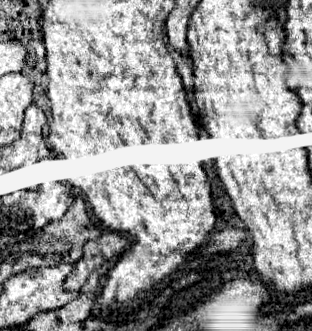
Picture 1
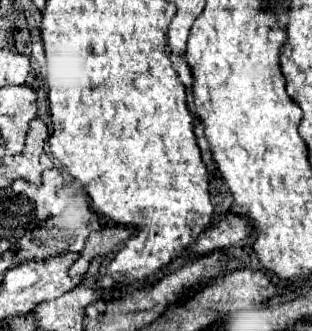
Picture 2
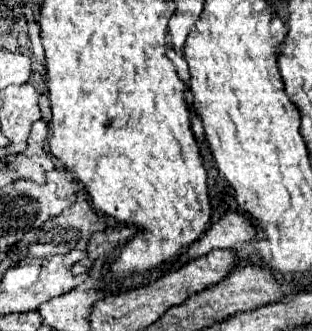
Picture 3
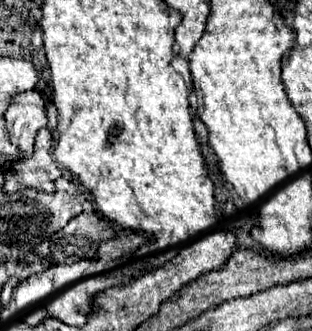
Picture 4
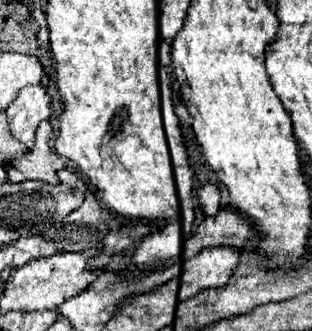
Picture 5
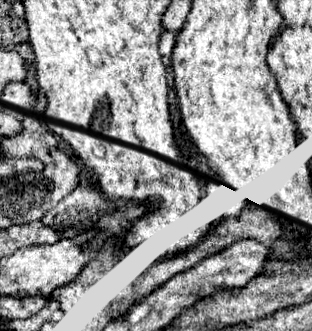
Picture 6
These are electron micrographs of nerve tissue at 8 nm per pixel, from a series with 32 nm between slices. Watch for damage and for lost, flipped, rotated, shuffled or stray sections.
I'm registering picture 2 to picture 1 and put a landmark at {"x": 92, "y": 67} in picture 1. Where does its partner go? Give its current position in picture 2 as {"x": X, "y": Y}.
{"x": 93, "y": 76}

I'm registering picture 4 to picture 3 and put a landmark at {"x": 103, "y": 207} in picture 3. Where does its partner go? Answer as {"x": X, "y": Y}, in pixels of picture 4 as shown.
{"x": 108, "y": 216}

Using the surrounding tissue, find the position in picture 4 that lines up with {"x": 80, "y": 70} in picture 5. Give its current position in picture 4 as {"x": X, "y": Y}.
{"x": 74, "y": 78}

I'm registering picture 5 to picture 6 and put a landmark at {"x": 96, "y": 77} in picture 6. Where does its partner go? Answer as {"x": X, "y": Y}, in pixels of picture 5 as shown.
{"x": 121, "y": 76}

